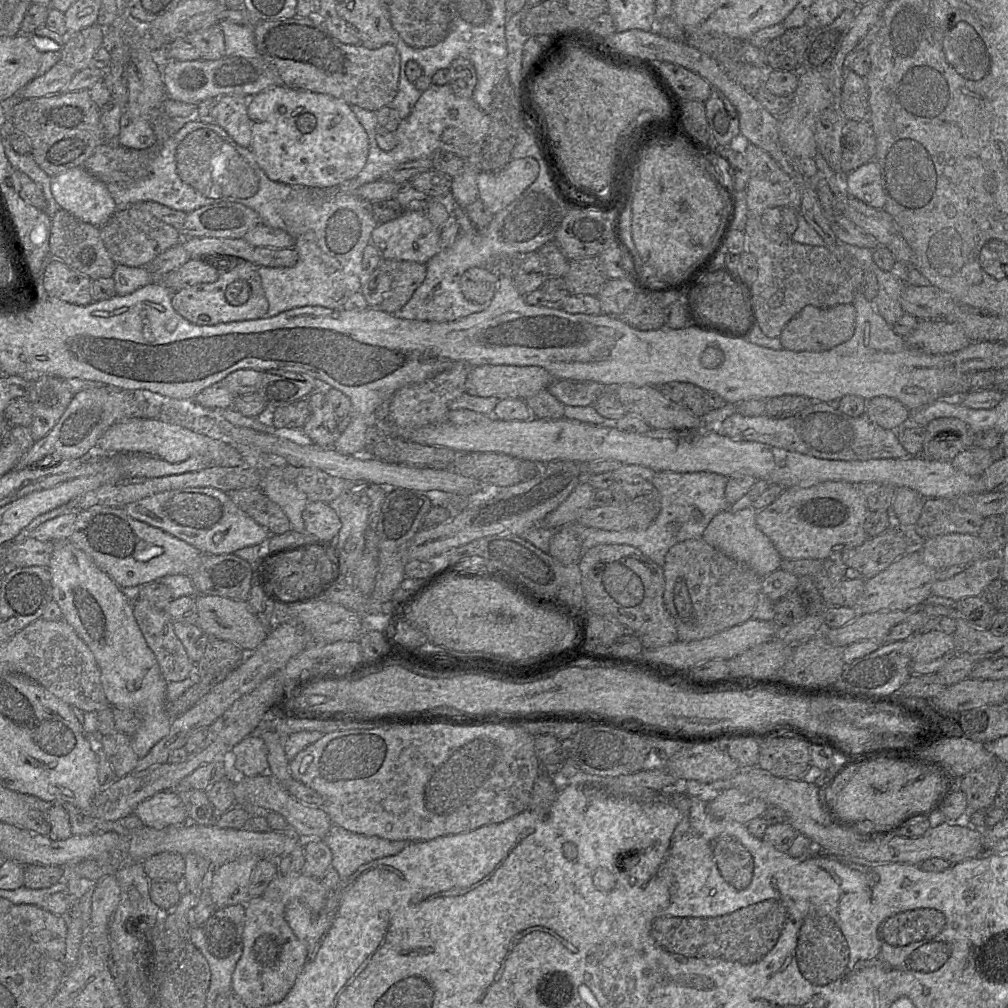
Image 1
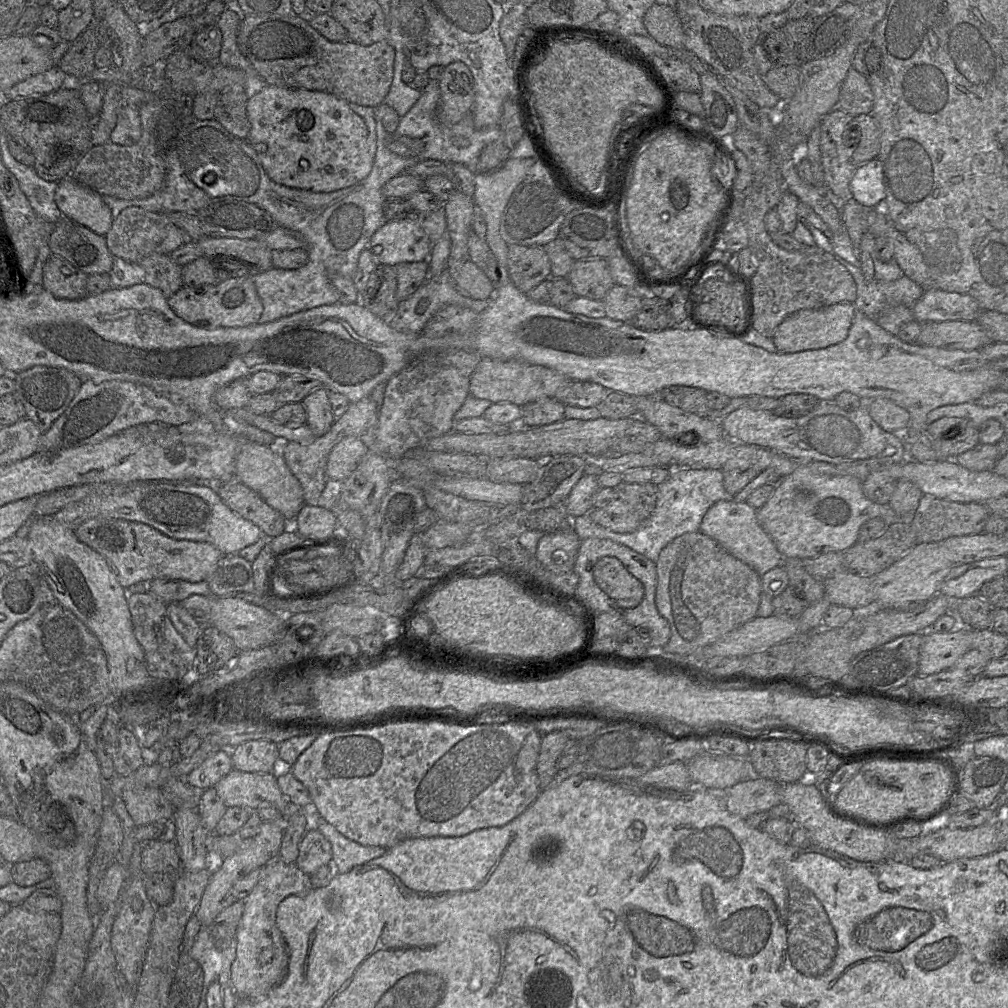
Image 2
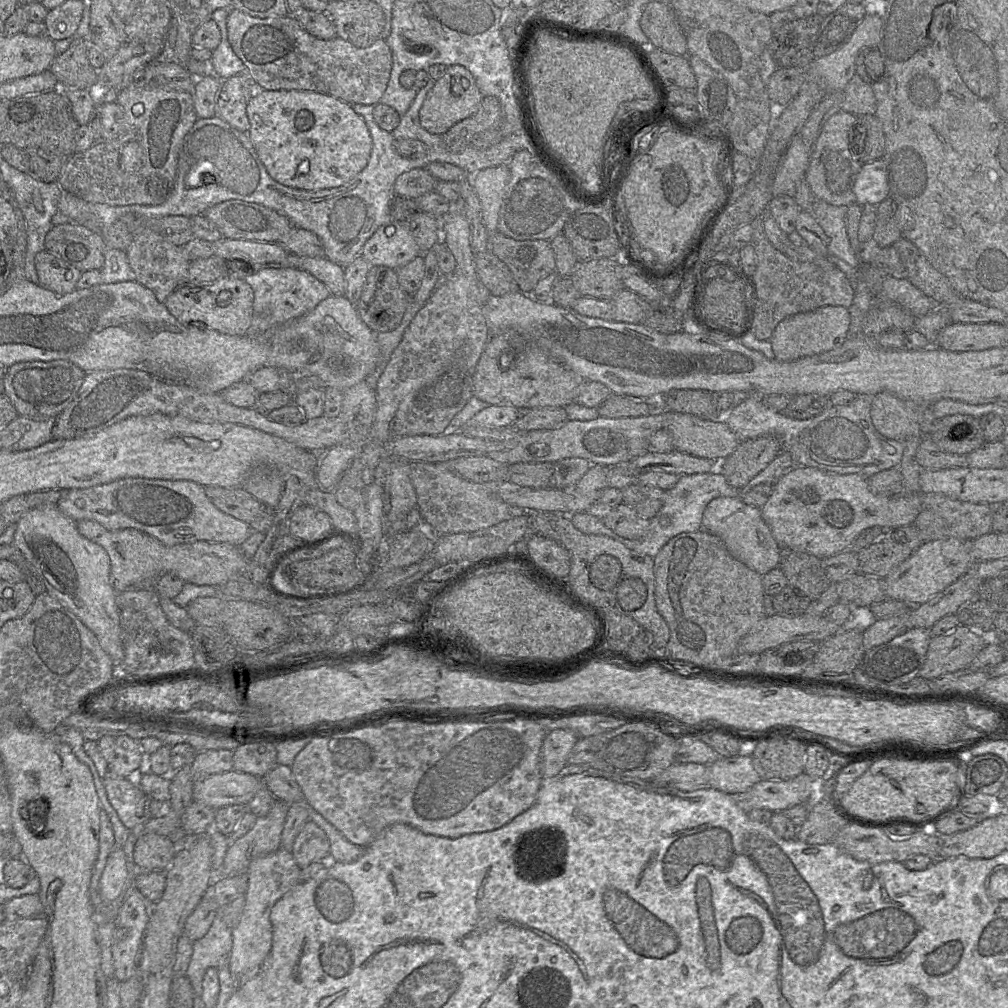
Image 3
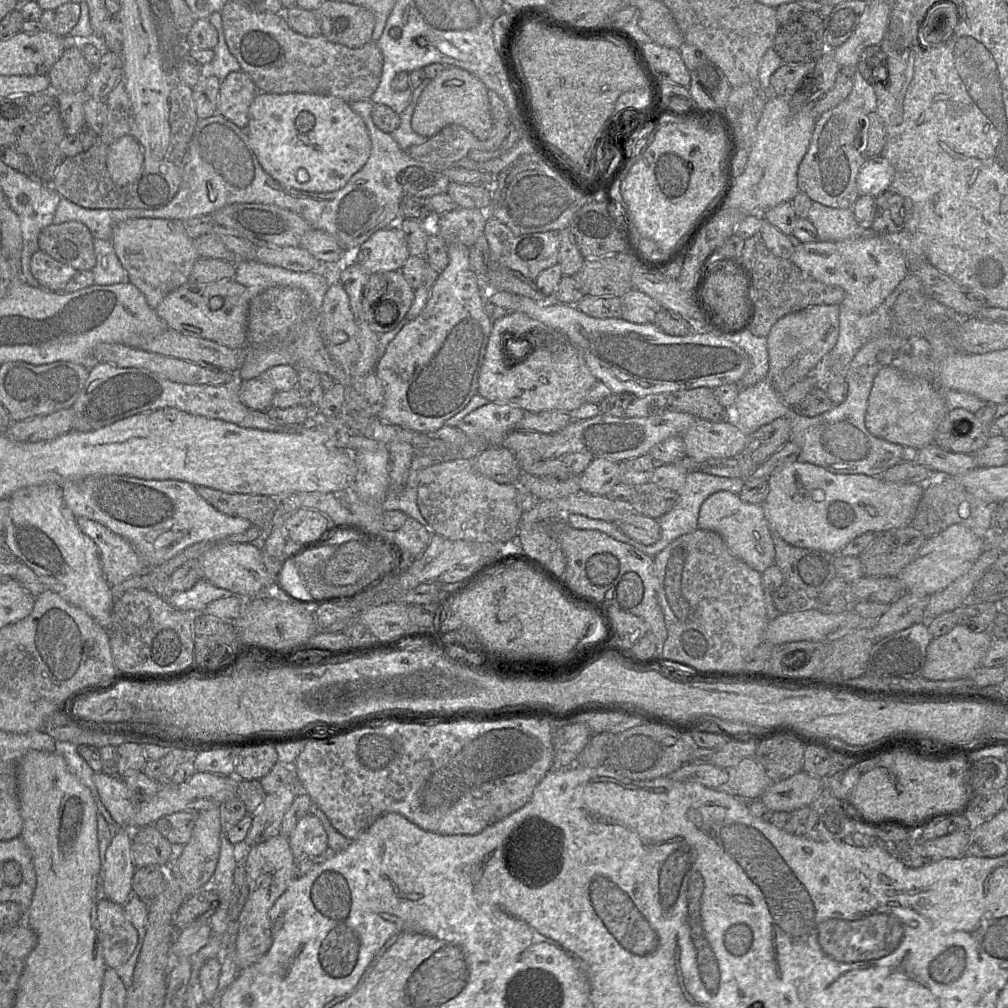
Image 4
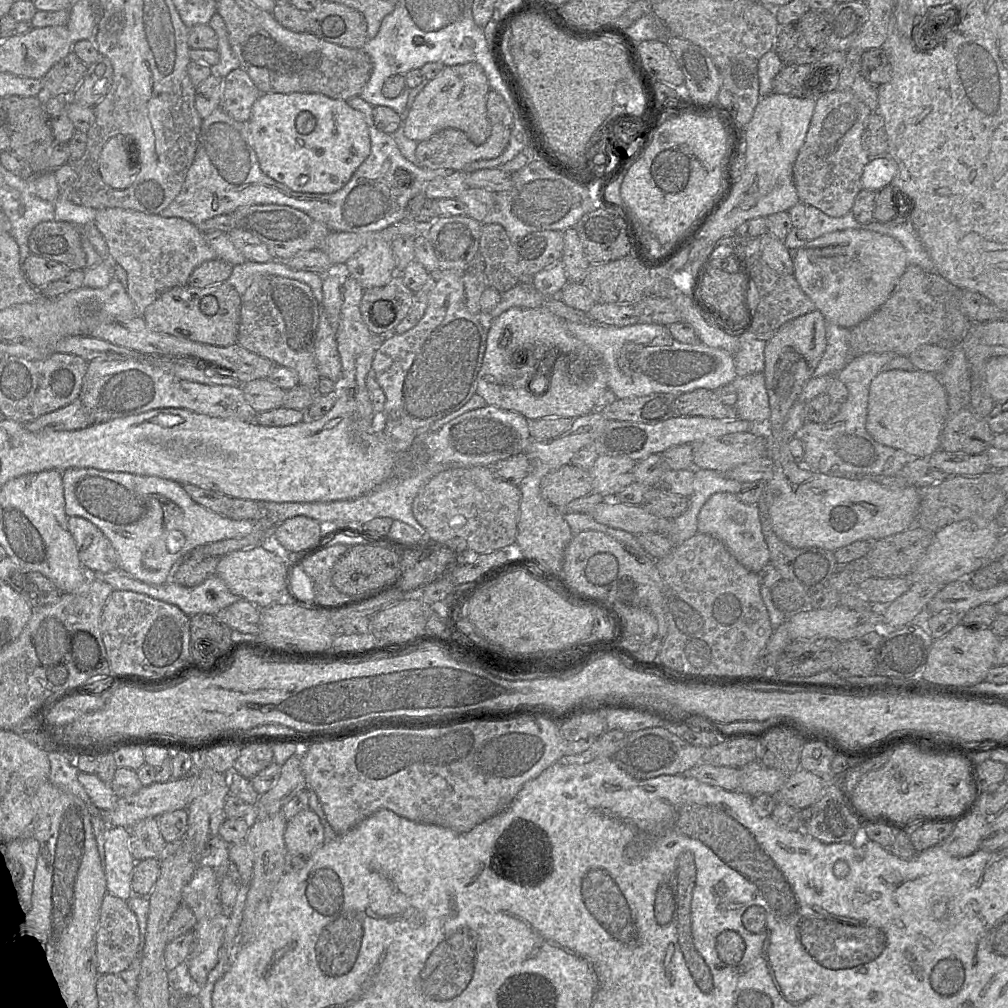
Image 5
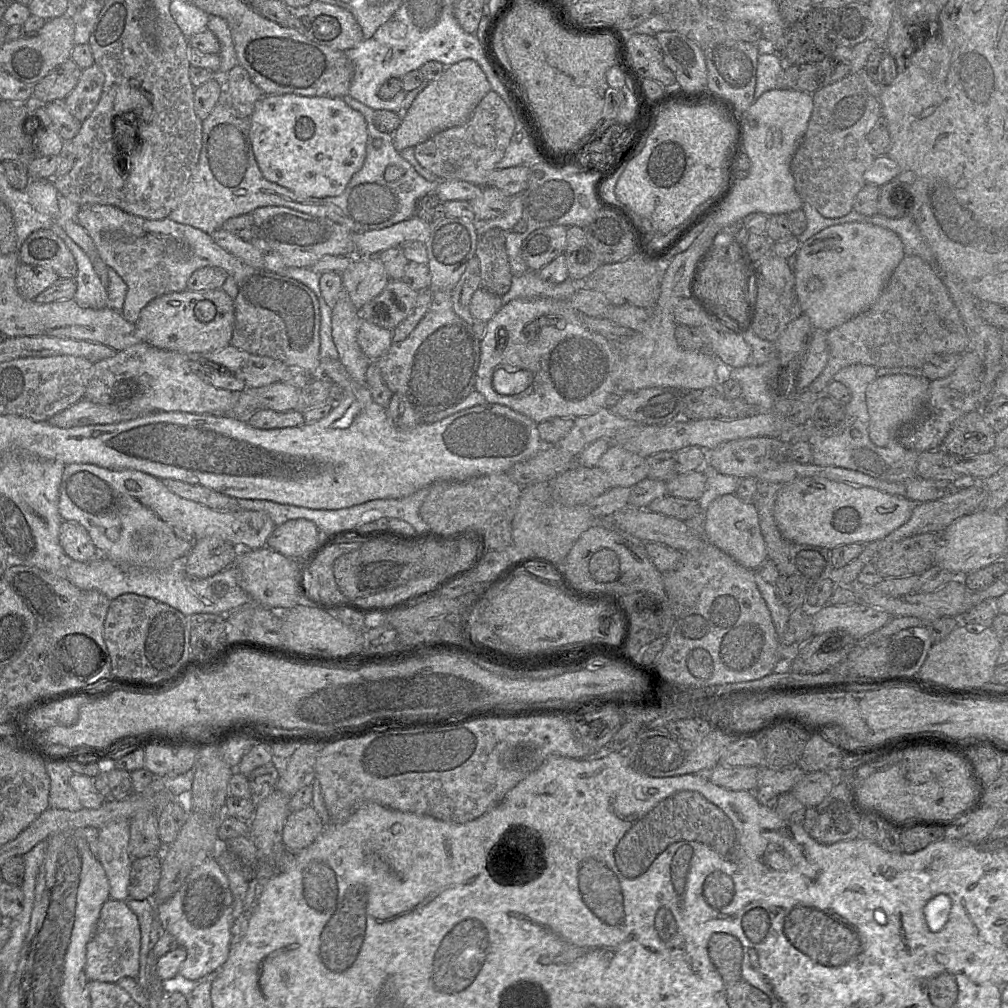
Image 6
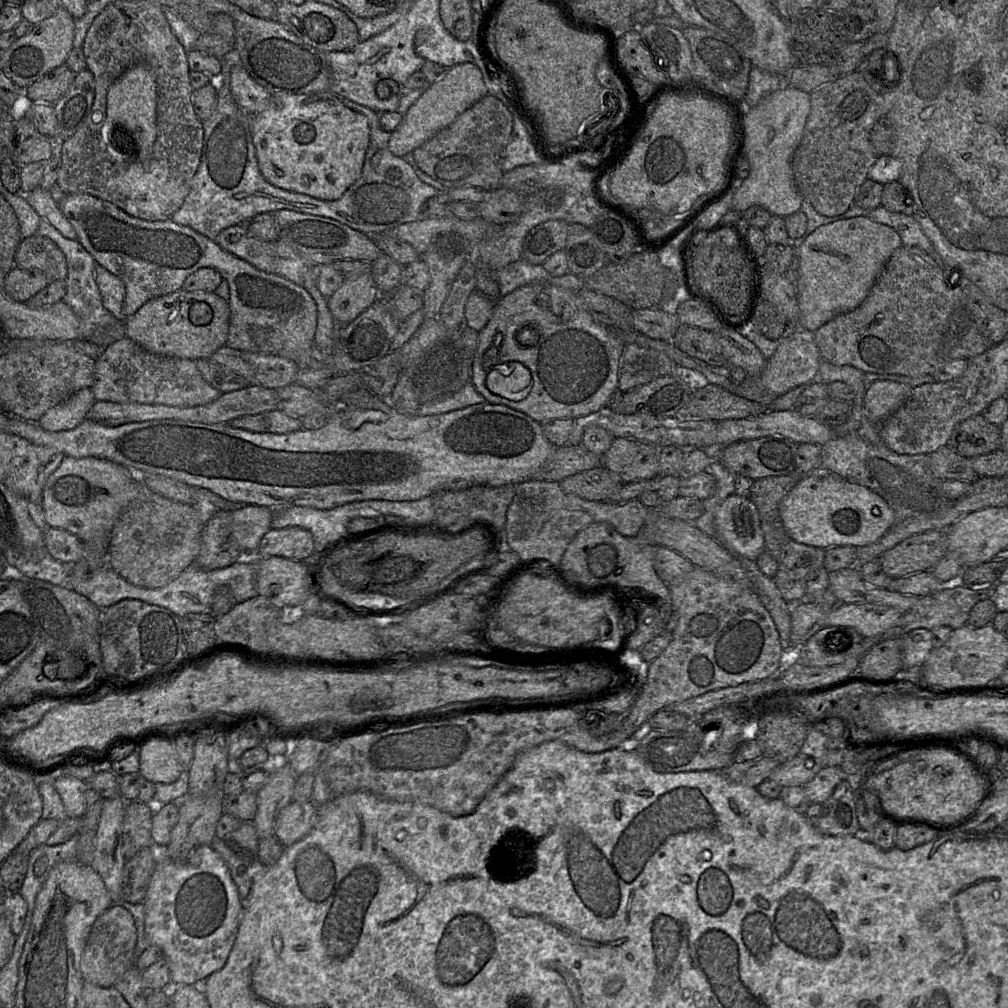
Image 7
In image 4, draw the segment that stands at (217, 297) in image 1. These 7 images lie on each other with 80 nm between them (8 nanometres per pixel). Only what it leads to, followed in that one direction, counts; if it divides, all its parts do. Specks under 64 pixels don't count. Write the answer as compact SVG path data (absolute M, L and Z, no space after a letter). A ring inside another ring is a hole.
M231 278L205 285L188 282L168 293L155 311L171 330L228 348L240 348L246 346L249 303L246 287Z

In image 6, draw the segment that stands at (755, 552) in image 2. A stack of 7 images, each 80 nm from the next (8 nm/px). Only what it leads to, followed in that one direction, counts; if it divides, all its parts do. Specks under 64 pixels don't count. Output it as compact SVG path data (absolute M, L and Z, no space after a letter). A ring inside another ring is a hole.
M724 494L710 504L706 512L704 535L709 543L749 570L756 571L768 558L757 509L753 502L745 502L736 494Z

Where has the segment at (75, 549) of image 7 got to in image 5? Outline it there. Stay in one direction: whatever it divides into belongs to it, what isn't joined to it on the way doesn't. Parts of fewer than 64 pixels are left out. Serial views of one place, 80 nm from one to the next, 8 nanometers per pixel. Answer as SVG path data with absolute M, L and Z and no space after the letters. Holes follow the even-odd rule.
M78 516L68 517L67 525L75 541L80 562L86 569L100 573L116 569L116 552L99 528Z

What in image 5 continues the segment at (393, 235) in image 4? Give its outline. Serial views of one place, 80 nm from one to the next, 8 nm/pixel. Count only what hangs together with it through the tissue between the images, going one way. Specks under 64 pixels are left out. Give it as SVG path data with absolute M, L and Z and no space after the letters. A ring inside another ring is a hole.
M375 242L363 248L345 266L347 276L354 278L365 290L384 286L397 274L391 244L387 242Z

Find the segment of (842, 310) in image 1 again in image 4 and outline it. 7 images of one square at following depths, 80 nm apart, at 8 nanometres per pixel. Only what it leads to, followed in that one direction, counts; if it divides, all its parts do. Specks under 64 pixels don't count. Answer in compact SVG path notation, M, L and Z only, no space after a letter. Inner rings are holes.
M814 305L779 319L767 338L769 368L766 380L782 397L794 384L802 381L835 346L839 336L839 305Z

